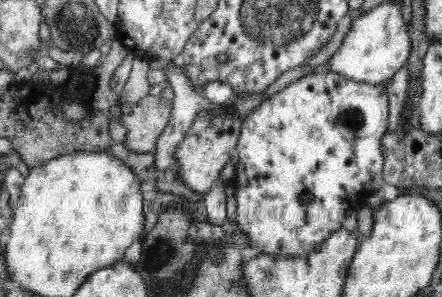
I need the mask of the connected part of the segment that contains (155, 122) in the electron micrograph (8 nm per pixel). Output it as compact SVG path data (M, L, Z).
M145 95L131 109L130 114L124 114L119 108L114 113L123 117L121 124L127 129L127 150L134 153L149 153L155 149L156 143L167 129L174 109L172 98Z

